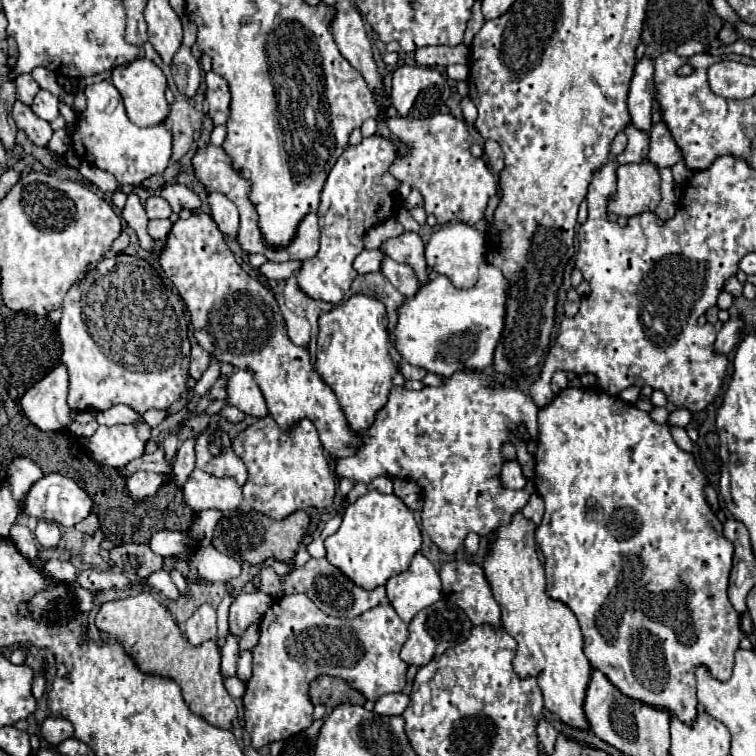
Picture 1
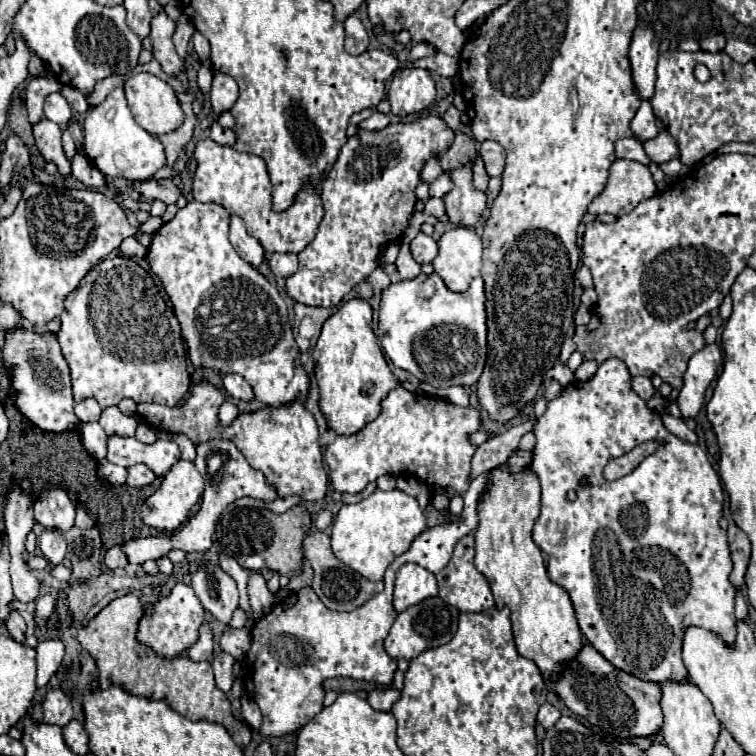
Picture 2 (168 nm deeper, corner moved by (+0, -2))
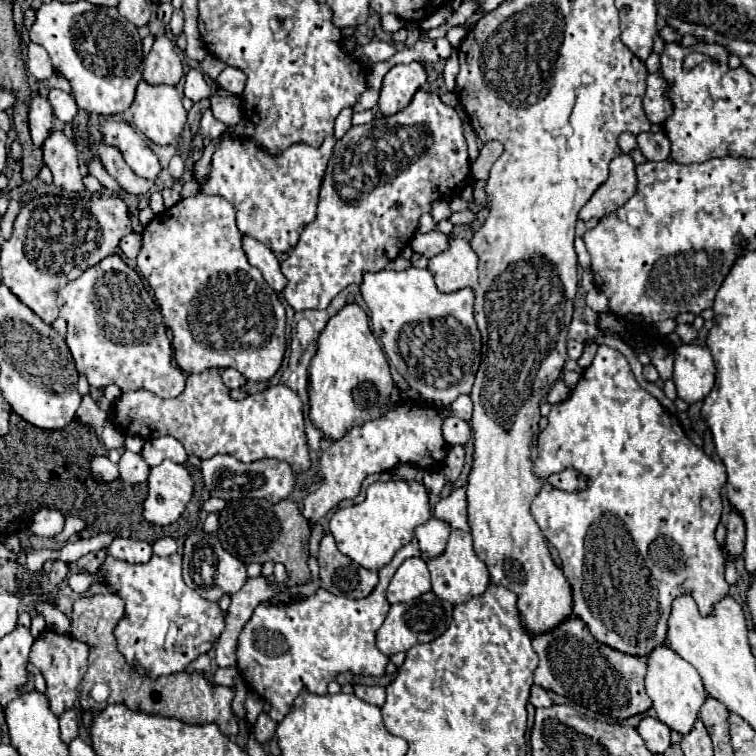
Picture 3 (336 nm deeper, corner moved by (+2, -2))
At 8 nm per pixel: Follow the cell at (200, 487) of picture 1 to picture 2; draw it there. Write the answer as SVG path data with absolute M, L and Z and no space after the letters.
M177 460L171 466L171 470L163 476L161 486L143 502L141 518L147 526L173 532L187 520L187 514L189 514L191 506L199 500L201 494L203 494L203 476L195 468L195 464L187 462L187 460Z

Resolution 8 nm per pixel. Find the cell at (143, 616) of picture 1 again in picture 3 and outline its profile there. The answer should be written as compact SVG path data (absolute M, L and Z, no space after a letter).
M99 594L91 598L79 598L73 606L73 616L71 616L71 636L75 640L81 640L89 644L89 670L85 672L83 684L81 684L81 706L85 710L103 710L103 708L93 708L93 698L91 698L91 688L97 682L105 682L111 688L111 696L107 704L125 704L131 710L143 710L147 714L159 714L159 716L169 716L177 718L187 724L207 724L213 722L221 728L225 736L235 736L237 734L237 718L231 710L231 698L233 690L225 686L215 686L201 672L179 672L171 676L161 676L161 678L147 678L139 674L135 668L131 668L125 660L125 656L117 650L117 640L115 640L115 626L125 614L125 602L117 594Z

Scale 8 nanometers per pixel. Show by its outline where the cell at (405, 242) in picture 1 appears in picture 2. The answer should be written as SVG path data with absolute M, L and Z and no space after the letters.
M419 232L411 242L411 252L419 264L425 264L425 262L433 262L433 258L439 252L439 246L431 236L425 236L423 232Z

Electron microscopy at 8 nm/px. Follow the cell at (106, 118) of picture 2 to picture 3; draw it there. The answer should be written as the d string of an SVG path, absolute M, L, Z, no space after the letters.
M111 114L99 122L99 132L103 136L103 142L117 148L127 166L141 178L155 180L161 172L159 158L155 152L147 146L147 140L137 134L125 120L121 120L121 114Z

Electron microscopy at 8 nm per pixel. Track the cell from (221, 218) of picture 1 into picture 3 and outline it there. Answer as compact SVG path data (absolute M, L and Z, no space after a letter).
M241 236L241 246L243 246L243 252L245 252L249 264L259 268L265 282L279 294L285 288L287 280L281 274L281 266L279 266L277 256L265 244L261 244L259 240L255 240L251 236Z

